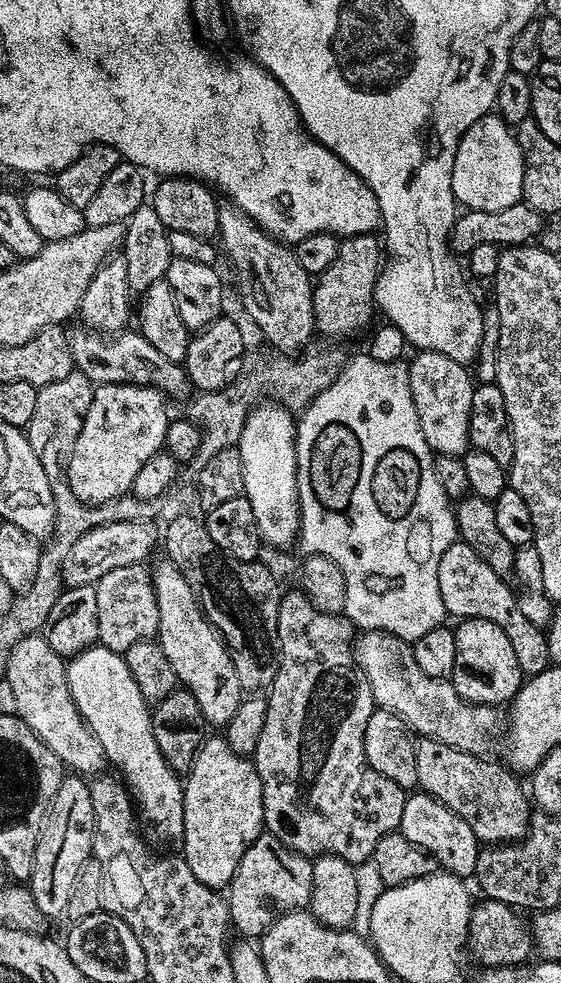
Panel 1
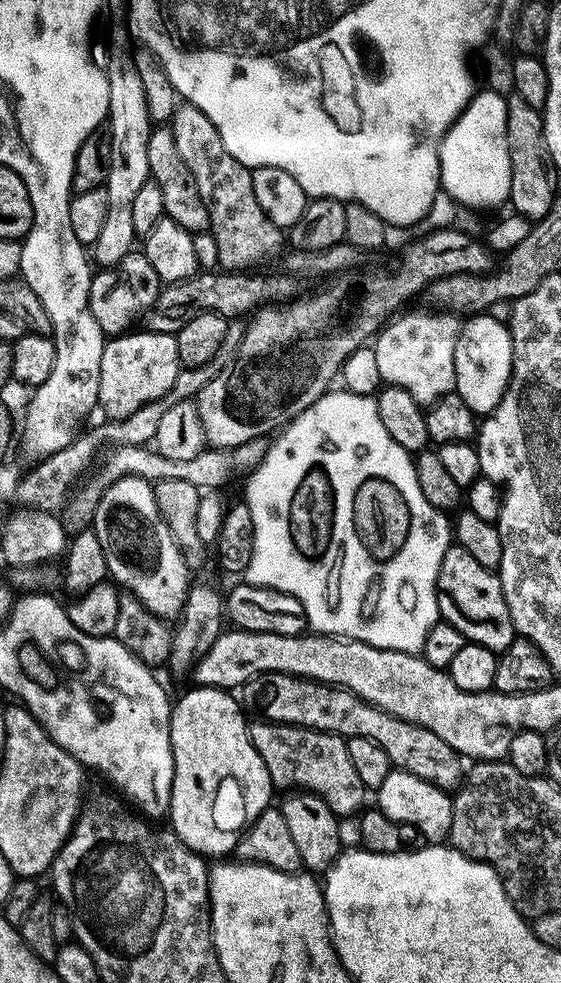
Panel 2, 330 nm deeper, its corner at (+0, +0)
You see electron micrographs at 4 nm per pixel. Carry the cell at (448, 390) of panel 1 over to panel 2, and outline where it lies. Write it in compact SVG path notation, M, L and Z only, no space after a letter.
M405 311L385 324L374 340L381 381L406 390L422 406L435 404L456 387L456 347L462 320L451 311L443 311Z

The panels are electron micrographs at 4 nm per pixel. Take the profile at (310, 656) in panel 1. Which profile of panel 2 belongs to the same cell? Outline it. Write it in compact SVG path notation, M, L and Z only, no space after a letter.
M263 718L253 719L248 733L277 789L289 787L321 796L340 818L351 812L359 813L365 807L366 789L362 778L358 778L358 770L354 770L354 762L350 762L345 737L335 736L333 732L315 732L313 728L300 728L296 724L277 724Z

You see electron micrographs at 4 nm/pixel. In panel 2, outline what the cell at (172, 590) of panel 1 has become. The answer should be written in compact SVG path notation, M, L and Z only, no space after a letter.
M140 476L115 480L102 494L90 527L102 542L109 577L123 591L133 592L155 616L179 617L190 587L190 569L158 508L152 484Z

